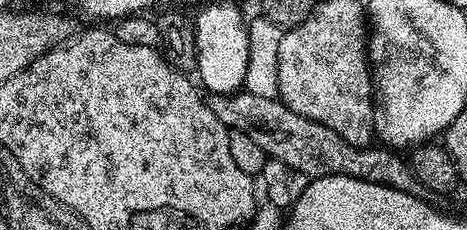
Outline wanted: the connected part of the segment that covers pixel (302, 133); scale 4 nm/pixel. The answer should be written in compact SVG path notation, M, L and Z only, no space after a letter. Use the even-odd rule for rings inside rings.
M241 89L234 95L212 95L207 104L225 127L233 131L245 131L262 145L269 159L286 161L286 165L298 169L298 173L306 173L309 180L327 175L345 175L386 185L402 193L421 194L418 177L412 172L411 162L405 156L404 159L400 156L403 154L384 145L350 145L350 141L342 141L334 129L326 129L326 125L310 121L310 117L302 117L302 113L294 113L294 109L281 103L279 98L262 97Z

